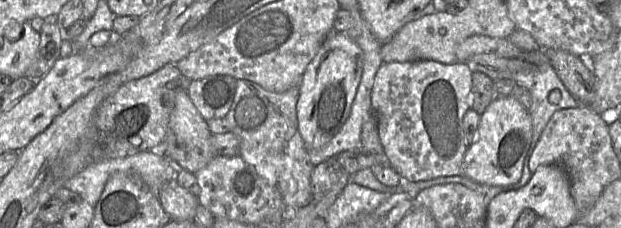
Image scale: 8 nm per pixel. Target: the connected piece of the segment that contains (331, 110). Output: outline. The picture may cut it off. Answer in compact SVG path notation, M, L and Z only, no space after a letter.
M332 30L299 82L298 129L307 150L327 145L348 119L360 83L364 53L347 34Z

